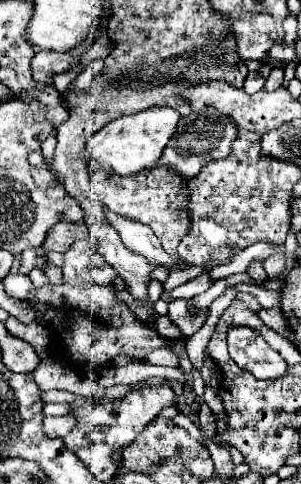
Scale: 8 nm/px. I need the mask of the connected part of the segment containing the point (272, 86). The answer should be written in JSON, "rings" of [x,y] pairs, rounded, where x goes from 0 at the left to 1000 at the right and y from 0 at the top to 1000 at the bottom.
{"rings":[[[904,143],[897,159],[884,163],[877,188],[917,188],[924,180],[937,180],[937,167],[944,167],[944,143]]]}

